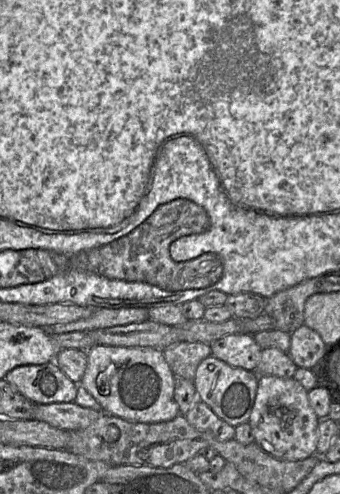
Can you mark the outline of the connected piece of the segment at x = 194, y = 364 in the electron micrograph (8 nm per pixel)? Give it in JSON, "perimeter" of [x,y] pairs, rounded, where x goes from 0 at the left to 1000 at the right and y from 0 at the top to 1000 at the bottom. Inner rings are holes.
{"perimeter":[[[524,692],[479,709],[482,725],[512,759],[571,771],[585,735],[624,719],[615,696]]]}

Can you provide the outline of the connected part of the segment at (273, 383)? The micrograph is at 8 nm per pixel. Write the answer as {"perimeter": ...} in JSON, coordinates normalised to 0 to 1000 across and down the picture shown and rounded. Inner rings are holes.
{"perimeter":[[[759,761],[753,806],[729,856],[750,897],[779,915],[832,933],[882,933],[932,921],[938,852],[909,816],[906,791],[862,763]]]}

